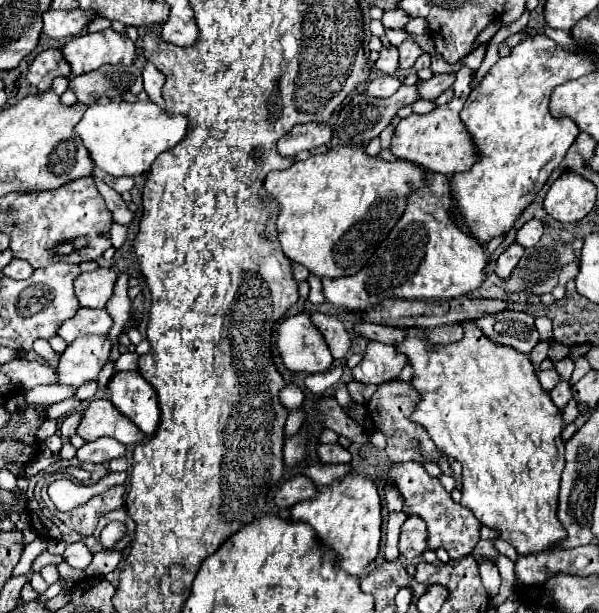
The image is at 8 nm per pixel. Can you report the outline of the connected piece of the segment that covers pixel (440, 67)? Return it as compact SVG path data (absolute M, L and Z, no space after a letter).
M432 50L430 53L431 64L430 69L434 75L442 73L456 73L456 64L449 64L444 61L442 55L437 50Z

